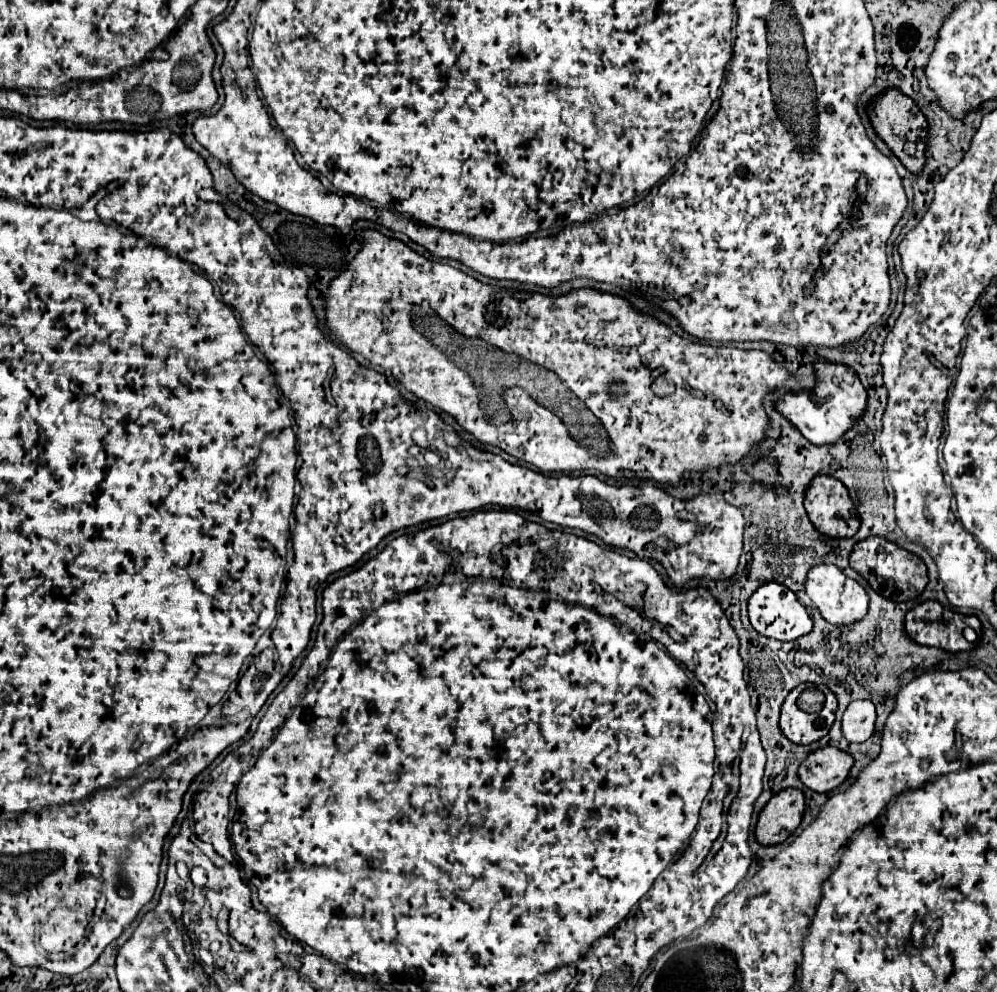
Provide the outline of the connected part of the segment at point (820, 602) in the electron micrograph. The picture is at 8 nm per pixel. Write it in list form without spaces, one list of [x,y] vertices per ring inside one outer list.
[[[817,565],[817,567],[813,567],[807,575],[805,591],[811,597],[813,605],[821,611],[823,619],[829,621],[831,625],[837,625],[837,627],[857,623],[859,619],[863,619],[863,615],[867,613],[867,607],[869,607],[869,597],[865,593],[865,589],[857,581],[845,577],[841,573],[841,569],[837,569],[835,565]]]

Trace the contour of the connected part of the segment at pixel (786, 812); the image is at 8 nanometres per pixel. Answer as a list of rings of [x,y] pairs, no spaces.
[[[785,789],[779,791],[769,799],[769,803],[763,807],[755,835],[757,841],[765,847],[783,843],[801,823],[805,811],[805,797],[799,789]]]

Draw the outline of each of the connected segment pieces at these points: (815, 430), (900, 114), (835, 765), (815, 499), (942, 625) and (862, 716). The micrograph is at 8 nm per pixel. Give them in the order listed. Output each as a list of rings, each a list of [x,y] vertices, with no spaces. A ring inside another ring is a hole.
[[[817,363],[819,383],[811,391],[789,393],[775,403],[777,411],[783,413],[813,445],[833,445],[845,437],[845,433],[863,417],[867,409],[867,391],[861,385],[857,373],[845,365]]]
[[[889,89],[869,109],[869,117],[871,117],[875,133],[887,143],[891,153],[895,157],[899,157],[899,161],[905,165],[905,169],[911,173],[921,173],[925,169],[925,135],[929,133],[929,123],[927,123],[925,115],[921,115],[921,111],[913,103],[913,99],[909,99],[901,91]]]
[[[821,747],[811,753],[799,767],[799,779],[805,787],[817,793],[829,793],[837,789],[853,767],[853,757],[837,747]]]
[[[819,475],[811,481],[805,497],[805,509],[815,529],[827,537],[853,537],[861,527],[847,487],[827,475]]]
[[[925,601],[905,615],[905,631],[915,643],[941,647],[943,651],[967,651],[973,647],[963,637],[965,627],[973,627],[981,635],[981,623],[975,615],[947,611],[937,601]]]
[[[853,701],[843,713],[843,735],[851,743],[867,741],[875,731],[875,705],[871,701]]]

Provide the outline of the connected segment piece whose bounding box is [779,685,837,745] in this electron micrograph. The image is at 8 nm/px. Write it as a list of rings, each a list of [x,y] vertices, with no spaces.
[[[799,685],[797,689],[793,689],[783,707],[781,707],[781,719],[779,719],[779,727],[785,733],[785,737],[789,737],[793,743],[799,745],[809,745],[819,741],[821,737],[825,737],[835,721],[835,711],[837,711],[837,699],[833,695],[833,691],[827,685],[819,685],[819,689],[825,693],[825,707],[819,713],[805,713],[797,707],[797,697],[803,691],[805,685]]]

